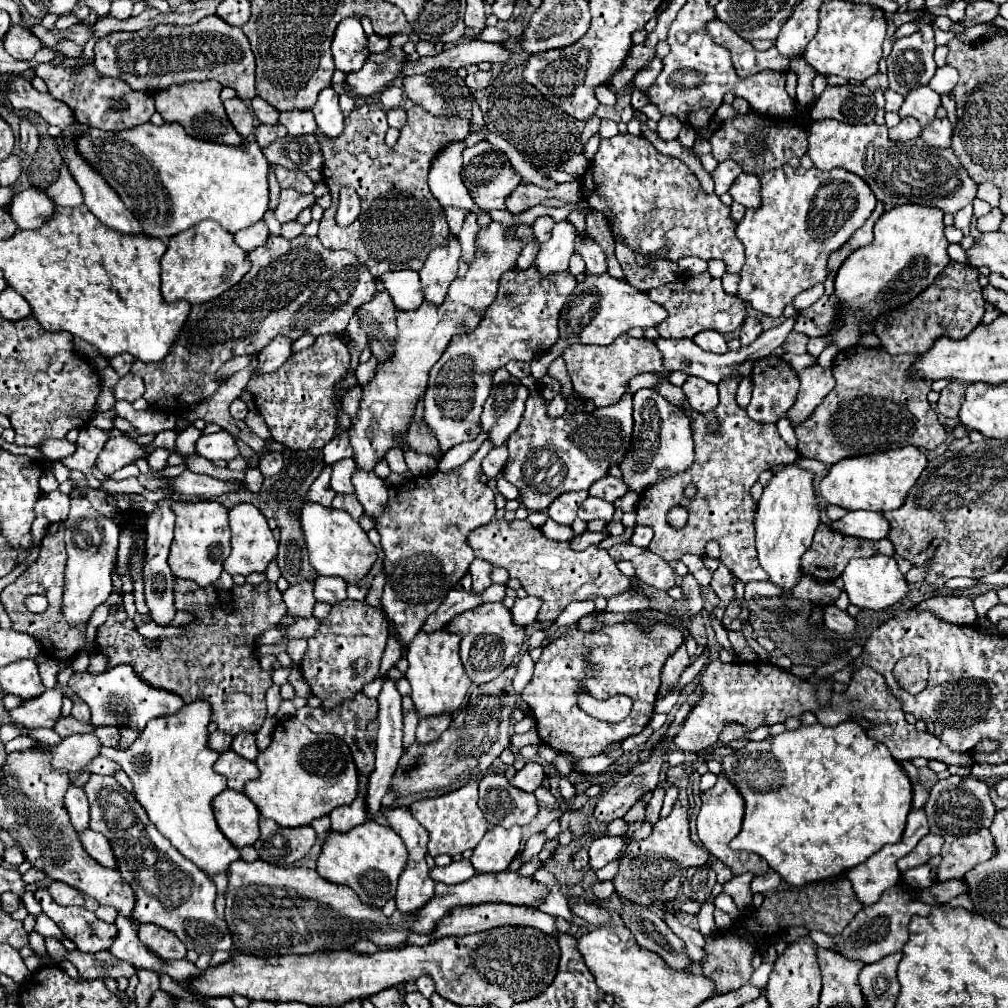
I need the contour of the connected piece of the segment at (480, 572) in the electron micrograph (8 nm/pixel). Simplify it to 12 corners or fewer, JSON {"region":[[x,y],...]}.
{"region":[[482,559],[470,563],[472,591],[482,593],[492,585],[492,565]]}

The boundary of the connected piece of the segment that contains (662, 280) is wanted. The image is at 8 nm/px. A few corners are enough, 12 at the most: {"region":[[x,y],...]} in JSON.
{"region":[[616,243],[616,259],[624,279],[648,291],[678,279],[672,261],[638,267],[632,249]]}

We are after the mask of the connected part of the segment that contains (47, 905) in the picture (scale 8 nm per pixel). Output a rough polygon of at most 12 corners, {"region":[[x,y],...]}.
{"region":[[46,887],[34,893],[42,911],[78,951],[112,947],[116,925],[84,907],[62,907]]}

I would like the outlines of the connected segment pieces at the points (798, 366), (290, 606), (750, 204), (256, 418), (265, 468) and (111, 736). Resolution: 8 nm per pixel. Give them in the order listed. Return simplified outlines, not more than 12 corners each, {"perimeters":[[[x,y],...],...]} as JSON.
{"perimeters":[[[808,353],[804,355],[790,355],[784,359],[790,363],[794,371],[802,371],[816,363],[816,359]],[[310,581],[284,593],[288,615],[312,617],[314,599]],[[740,173],[728,191],[748,209],[760,205],[760,181]],[[256,409],[244,422],[263,440],[272,439],[268,426]],[[280,453],[260,457],[264,477],[272,477],[282,469]],[[94,727],[106,747],[120,747],[120,731],[116,727]]]}

